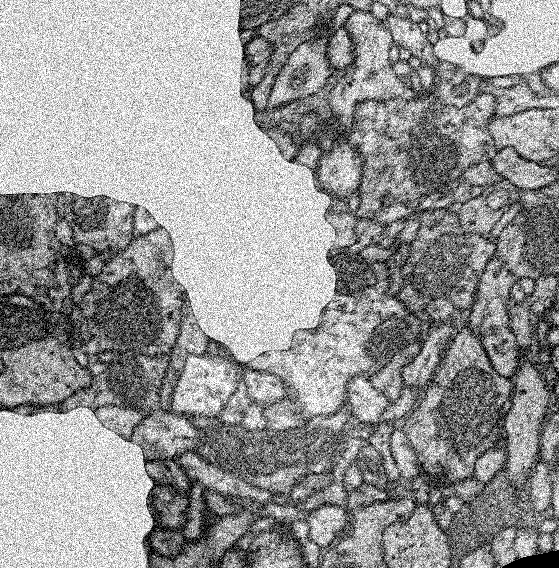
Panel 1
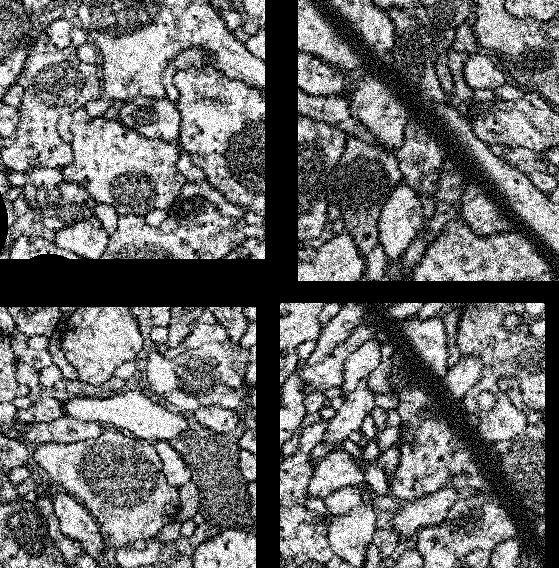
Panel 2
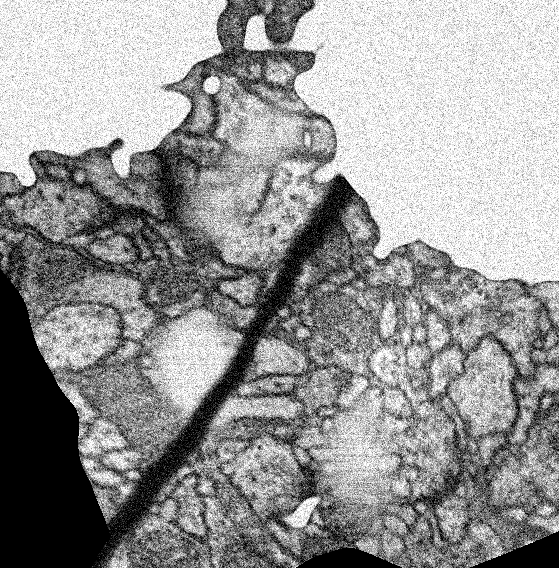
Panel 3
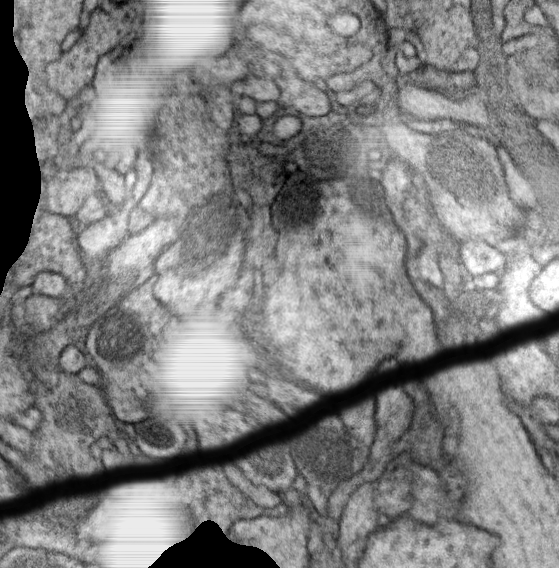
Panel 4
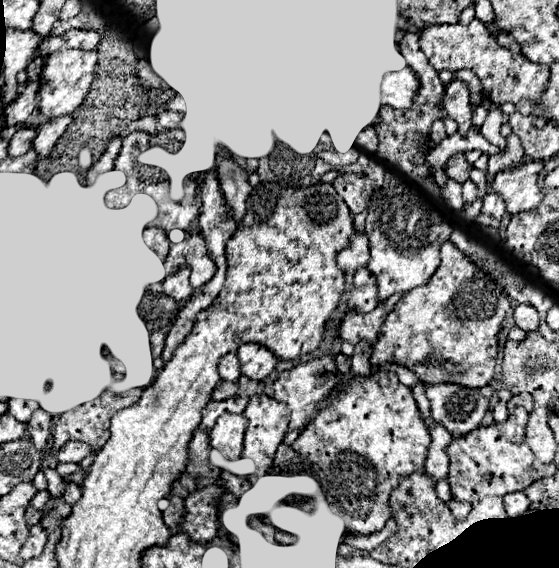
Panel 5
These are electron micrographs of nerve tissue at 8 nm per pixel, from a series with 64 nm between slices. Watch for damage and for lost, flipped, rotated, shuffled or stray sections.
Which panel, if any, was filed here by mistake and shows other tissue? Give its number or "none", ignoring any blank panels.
none

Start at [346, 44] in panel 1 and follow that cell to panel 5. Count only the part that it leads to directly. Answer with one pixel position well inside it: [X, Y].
[494, 205]

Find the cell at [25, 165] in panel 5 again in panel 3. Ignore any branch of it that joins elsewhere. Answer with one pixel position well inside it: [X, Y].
[107, 436]

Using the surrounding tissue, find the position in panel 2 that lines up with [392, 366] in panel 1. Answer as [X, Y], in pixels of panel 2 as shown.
[60, 540]

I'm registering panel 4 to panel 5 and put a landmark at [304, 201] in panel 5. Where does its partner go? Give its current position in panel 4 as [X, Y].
[318, 189]

